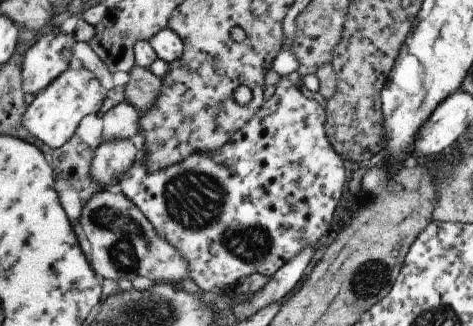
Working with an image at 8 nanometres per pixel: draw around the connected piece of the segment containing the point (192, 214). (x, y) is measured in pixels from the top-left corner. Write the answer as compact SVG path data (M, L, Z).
M288 75L281 76L274 87L273 94L266 101L263 100L261 107L251 119L233 133L231 139L214 152L195 152L183 158L181 163L173 164L165 169L147 173L144 166L144 151L138 152L132 161L131 169L118 177L121 193L146 217L152 225L154 232L163 238L169 245L174 246L177 253L186 261L189 279L192 279L204 293L223 293L225 289L235 286L242 278L251 274L259 274L269 278L283 264L287 263L298 252L307 246L313 246L316 241L327 231L331 223L334 209L338 205L340 195L346 189L347 174L343 169L343 159L331 149L324 132L325 116L324 109L315 100L308 99L301 94L298 85L289 80Z

